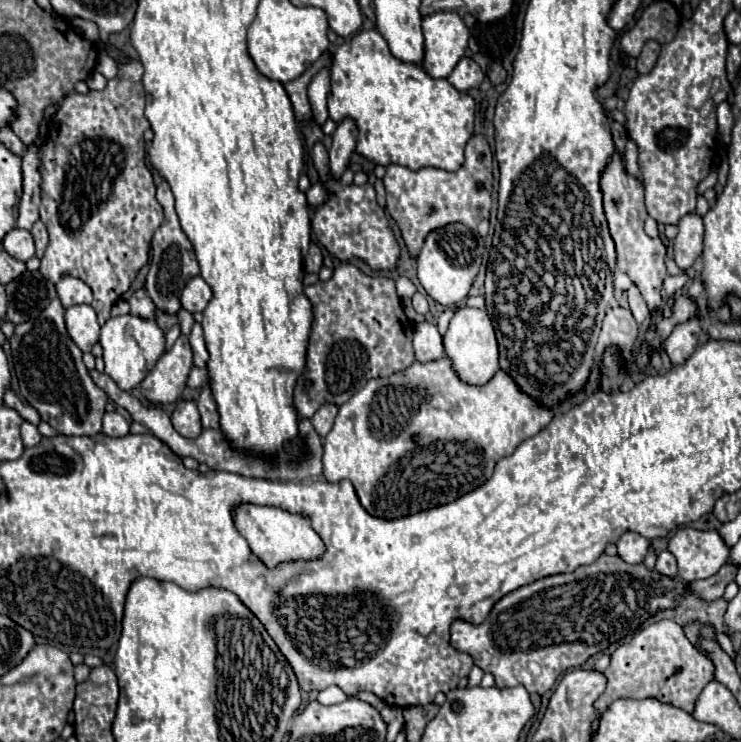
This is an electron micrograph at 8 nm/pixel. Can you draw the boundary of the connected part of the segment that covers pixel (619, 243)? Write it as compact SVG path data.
M618 151L610 157L610 163L602 171L600 179L602 187L602 205L604 205L604 215L608 221L610 235L616 243L616 265L622 273L626 273L634 285L640 289L644 295L644 301L648 303L650 309L658 309L662 305L662 283L666 279L666 245L662 243L660 237L652 239L644 231L644 221L648 217L644 209L644 181L636 179L626 171L626 159Z

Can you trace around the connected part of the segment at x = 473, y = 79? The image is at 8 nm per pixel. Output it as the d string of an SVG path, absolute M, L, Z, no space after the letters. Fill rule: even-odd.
M464 57L454 71L448 75L448 81L458 89L458 91L468 91L468 89L476 89L484 79L484 73L480 69L478 63L474 63L472 59Z

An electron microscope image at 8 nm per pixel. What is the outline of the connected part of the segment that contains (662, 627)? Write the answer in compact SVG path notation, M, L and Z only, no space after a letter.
M660 619L636 631L632 639L612 653L612 661L604 671L608 677L606 691L594 703L596 711L604 711L618 697L658 697L674 707L692 713L702 687L714 679L714 667L684 635L682 627L670 619Z

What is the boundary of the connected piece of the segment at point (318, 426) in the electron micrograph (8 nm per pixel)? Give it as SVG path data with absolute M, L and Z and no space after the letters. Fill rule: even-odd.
M326 403L326 405L322 405L322 407L314 413L312 425L314 425L314 429L318 431L320 437L326 437L326 435L328 435L330 427L334 425L336 413L338 413L338 407L336 407L334 403Z

